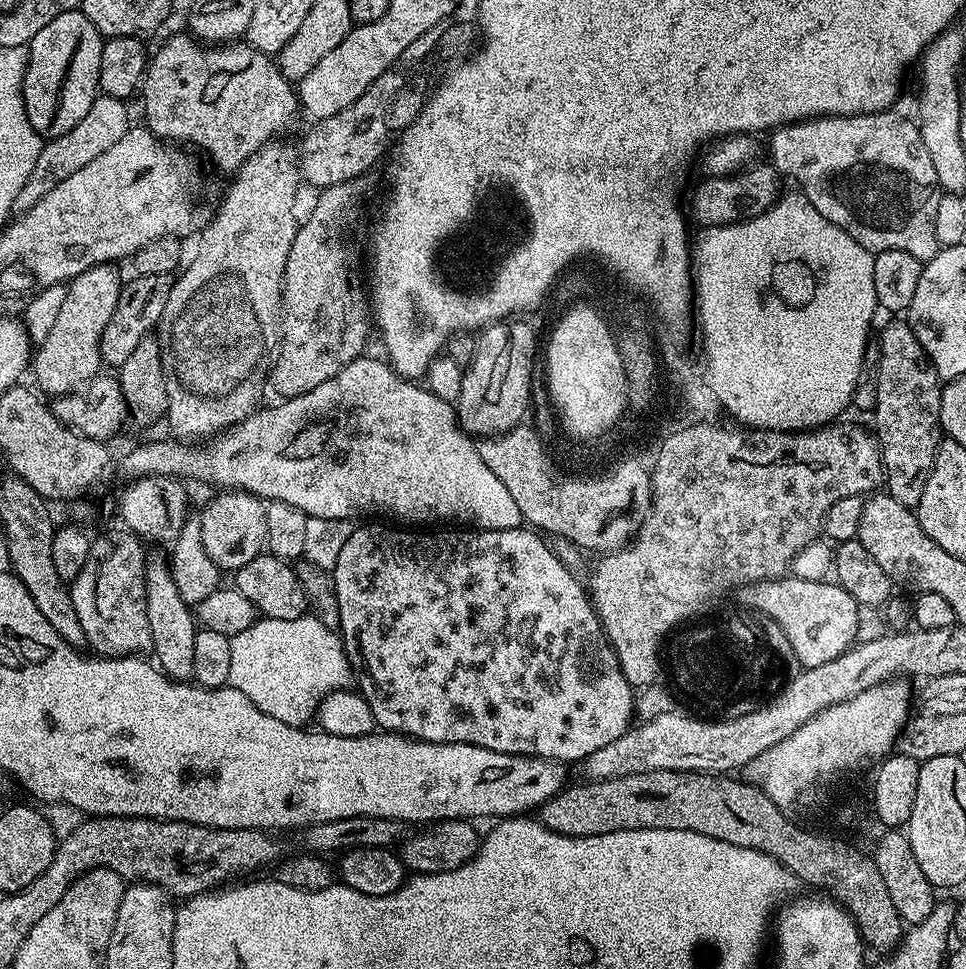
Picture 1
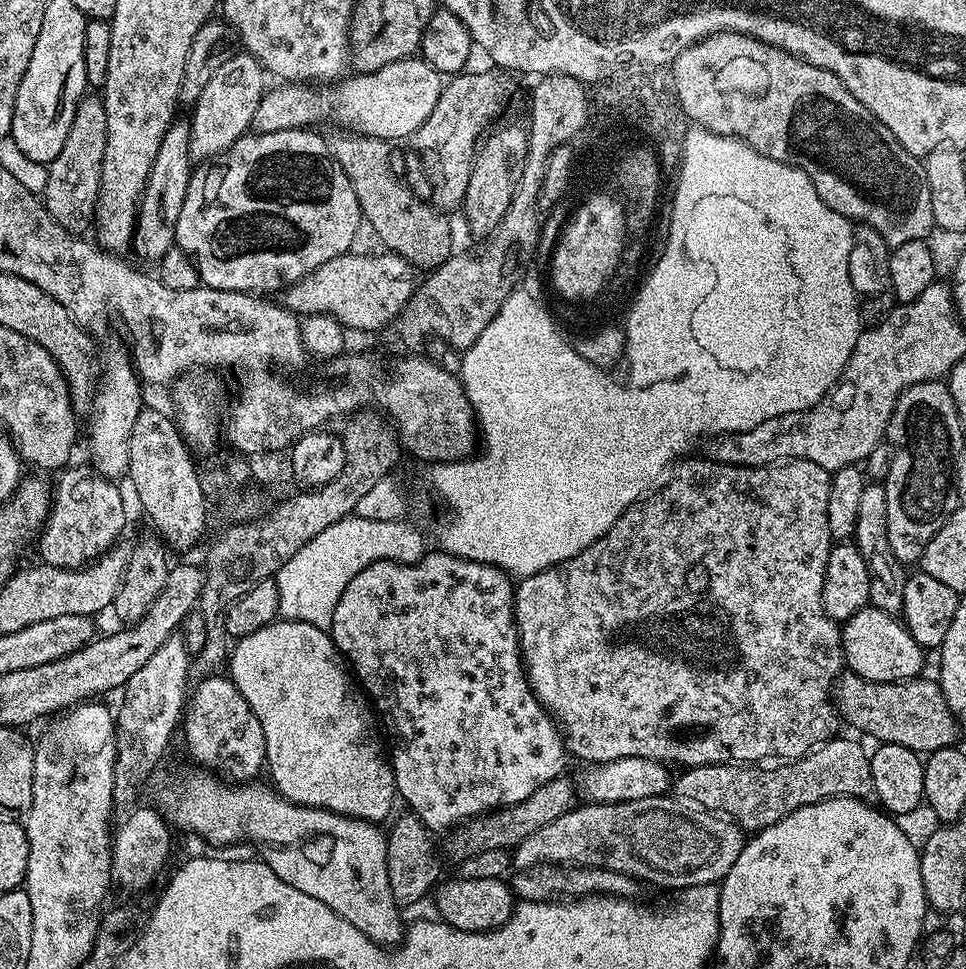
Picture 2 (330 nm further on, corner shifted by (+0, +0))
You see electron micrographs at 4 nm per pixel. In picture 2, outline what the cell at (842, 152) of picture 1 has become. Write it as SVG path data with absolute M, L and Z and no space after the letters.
M715 32L714 35L689 46L685 52L680 52L678 58L670 65L671 72L670 84L675 91L676 102L680 104L681 110L693 125L708 128L723 136L737 136L739 140L746 141L754 150L758 150L758 154L774 158L783 164L792 164L798 170L802 170L806 178L814 182L814 190L818 190L822 202L826 202L830 210L842 214L847 220L878 230L878 234L882 234L882 238L886 238L890 246L902 242L928 240L931 237L931 232L934 232L934 209L930 203L930 182L926 182L924 160L919 156L911 156L902 146L902 142L898 142L898 138L894 138L894 134L890 134L890 130L886 130L886 126L878 122L875 114L866 110L866 106L862 106L862 102L858 102L858 98L854 98L854 94L850 94L850 90L846 90L846 86L842 86L842 82L837 76L830 74L830 70L822 70L806 62L801 56L790 54L785 48L775 48L773 44L756 40L753 36L741 32Z

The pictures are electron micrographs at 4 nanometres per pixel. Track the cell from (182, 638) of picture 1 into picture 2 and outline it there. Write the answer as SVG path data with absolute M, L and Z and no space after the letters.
M227 675L208 676L205 680L199 681L191 689L186 701L186 711L182 717L182 736L188 739L188 748L192 756L197 760L197 765L219 774L229 782L252 782L266 764L266 738L262 730L262 722L250 710L246 698L238 690L238 686Z

